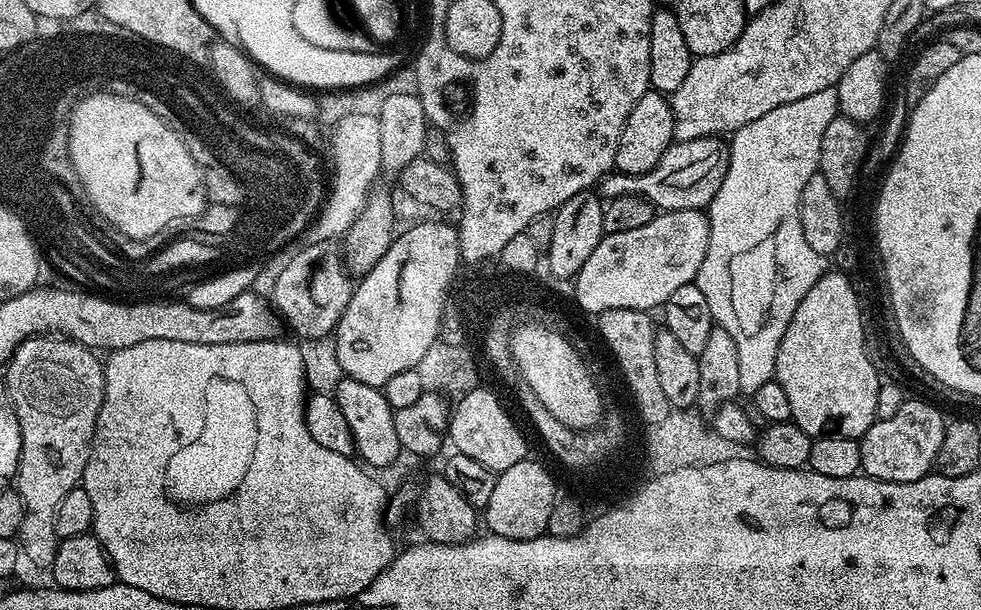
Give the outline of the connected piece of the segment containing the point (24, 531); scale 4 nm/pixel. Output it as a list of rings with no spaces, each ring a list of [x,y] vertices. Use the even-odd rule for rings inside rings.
[[[49,334],[23,340],[8,360],[6,371],[8,373],[2,376],[2,380],[8,386],[8,400],[12,403],[22,434],[20,465],[14,481],[15,491],[20,492],[24,499],[24,517],[18,543],[27,563],[29,560],[48,570],[54,562],[58,543],[54,530],[56,507],[62,502],[62,498],[66,498],[66,494],[70,494],[70,490],[74,490],[83,481],[86,462],[90,458],[92,439],[104,397],[104,365],[101,357],[85,344]]]

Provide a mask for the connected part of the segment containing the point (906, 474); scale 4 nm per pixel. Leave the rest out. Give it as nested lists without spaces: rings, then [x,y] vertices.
[[[905,399],[902,407],[892,417],[876,419],[870,430],[866,430],[866,434],[860,437],[860,467],[863,475],[891,484],[918,482],[933,471],[938,446],[942,446],[945,423],[946,416],[934,405],[924,400]]]

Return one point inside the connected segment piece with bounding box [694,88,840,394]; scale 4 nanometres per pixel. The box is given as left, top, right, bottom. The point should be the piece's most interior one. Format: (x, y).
(758, 266)

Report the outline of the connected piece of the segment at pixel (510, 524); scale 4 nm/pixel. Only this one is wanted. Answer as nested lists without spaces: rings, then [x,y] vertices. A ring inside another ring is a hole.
[[[533,458],[514,462],[510,470],[499,473],[490,494],[490,502],[482,510],[482,520],[488,523],[487,531],[493,536],[511,540],[529,540],[545,535],[550,522],[550,510],[558,498],[552,476]]]

